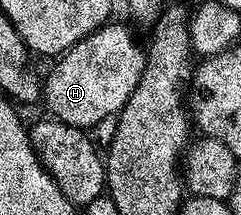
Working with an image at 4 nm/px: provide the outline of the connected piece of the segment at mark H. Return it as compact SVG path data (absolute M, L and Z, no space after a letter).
M110 21L81 39L52 65L55 66L51 74L46 74L43 83L43 97L51 108L50 116L67 125L91 131L102 121L112 120L125 107L141 83L147 54L144 46L135 42L134 35L123 24Z

